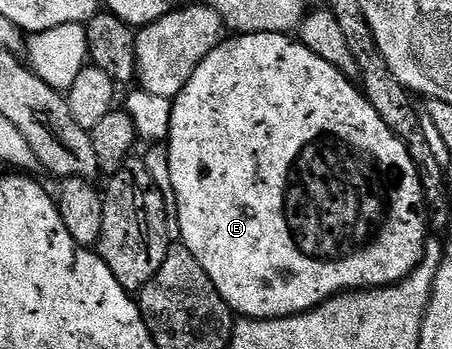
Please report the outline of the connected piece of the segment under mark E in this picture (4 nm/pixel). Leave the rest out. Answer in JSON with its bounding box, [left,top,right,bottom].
[166,32,430,320]

